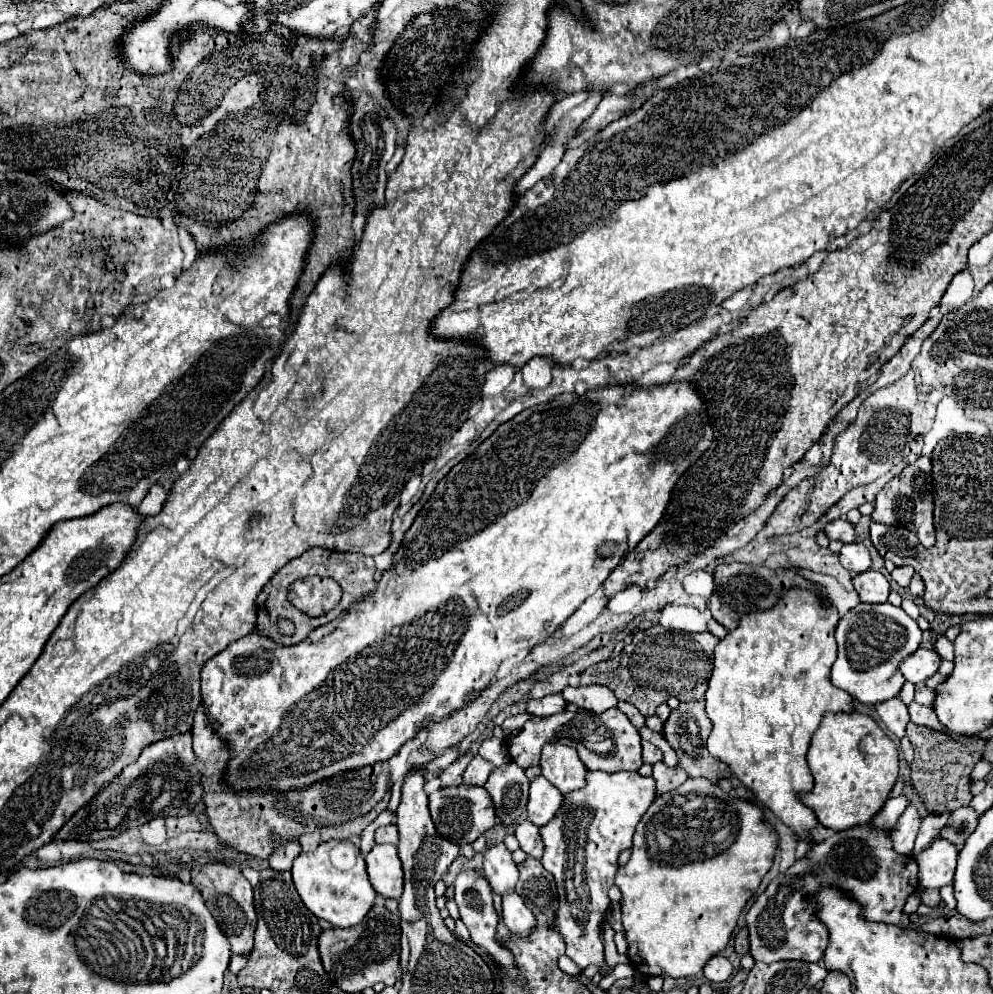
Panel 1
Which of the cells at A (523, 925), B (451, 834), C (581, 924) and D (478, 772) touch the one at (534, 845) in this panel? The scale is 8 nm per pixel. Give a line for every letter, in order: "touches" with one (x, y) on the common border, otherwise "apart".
A: apart
B: apart
C: touches (542, 842)
D: apart

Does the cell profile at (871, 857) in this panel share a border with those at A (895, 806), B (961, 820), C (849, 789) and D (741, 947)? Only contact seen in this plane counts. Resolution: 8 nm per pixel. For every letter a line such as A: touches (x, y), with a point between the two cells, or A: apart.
A: touches (880, 827)
B: apart
C: touches (853, 826)
D: touches (748, 938)

